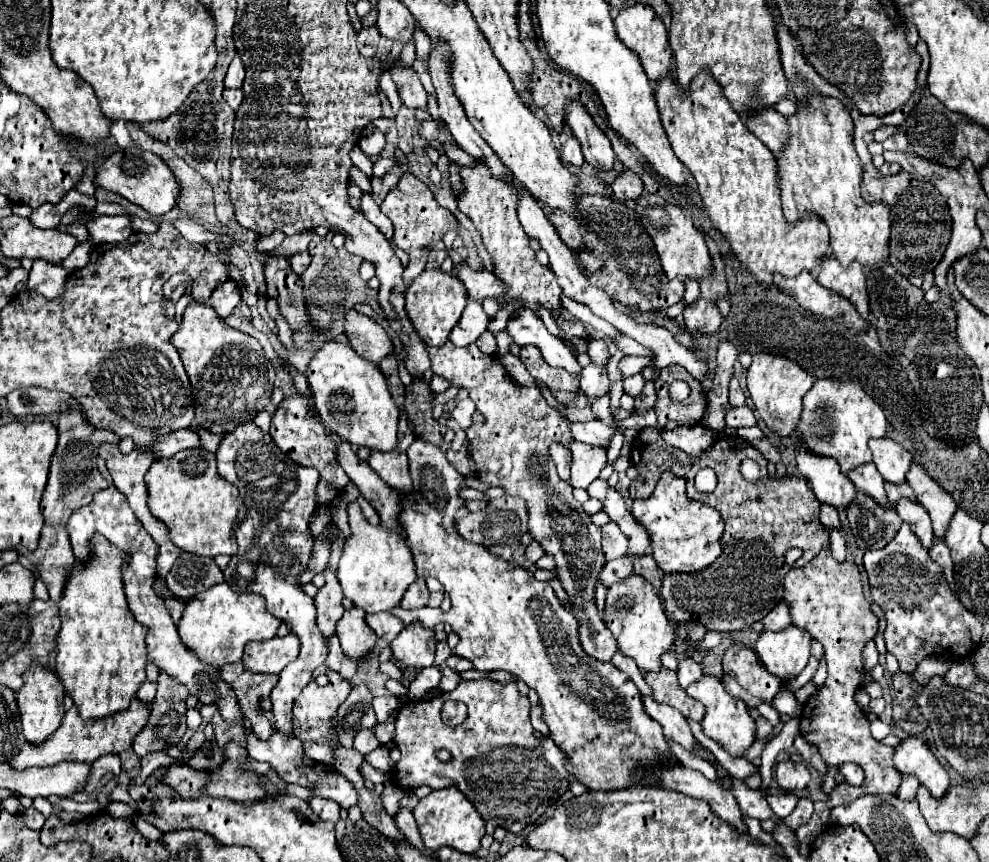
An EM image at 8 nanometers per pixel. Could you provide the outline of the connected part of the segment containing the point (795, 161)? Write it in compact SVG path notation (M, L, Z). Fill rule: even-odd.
M810 93L806 97L808 105L798 103L798 113L788 117L790 125L790 141L786 145L784 155L778 159L778 175L782 189L782 209L788 223L796 223L804 217L804 213L818 215L830 229L830 245L834 257L840 265L850 265L858 261L866 267L882 267L888 261L888 241L890 241L890 211L888 205L870 205L860 195L860 179L862 179L862 163L854 149L854 123L850 111L832 97L822 97Z

